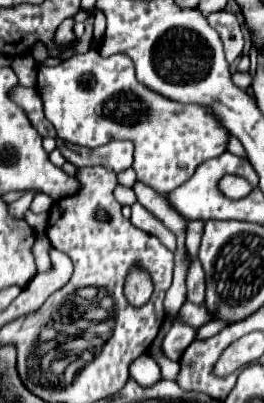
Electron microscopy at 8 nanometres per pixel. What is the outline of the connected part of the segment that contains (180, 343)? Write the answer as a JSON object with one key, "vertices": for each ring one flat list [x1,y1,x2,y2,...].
{"vertices":[[175,321,171,325,171,331,167,333,165,341,163,341,163,351,167,351,167,357,177,359,181,357,181,353,185,351,185,347,195,341,197,337,197,329,191,325,185,325,183,321]]}

